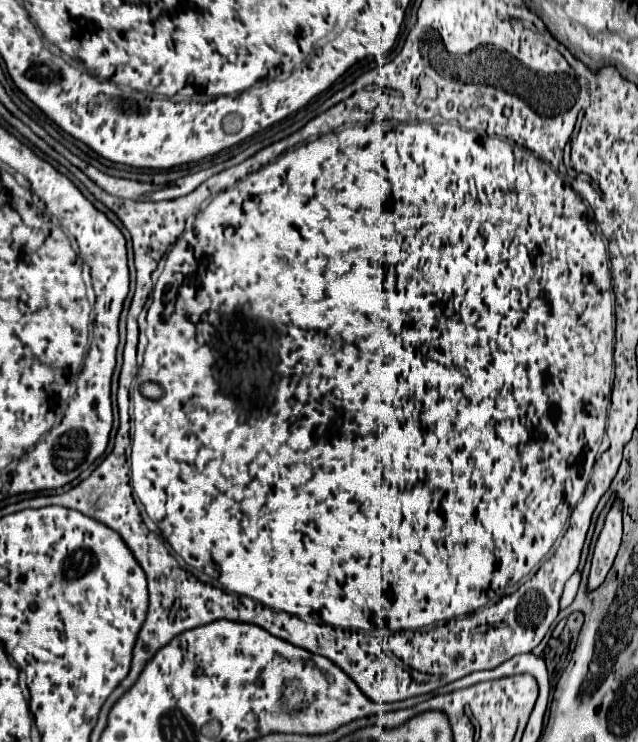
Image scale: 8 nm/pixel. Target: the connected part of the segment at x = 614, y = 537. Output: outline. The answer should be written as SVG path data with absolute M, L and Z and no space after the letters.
M616 501L606 517L604 529L598 537L598 543L594 547L594 557L592 557L592 571L588 579L588 589L596 589L606 573L610 571L614 557L620 547L620 537L622 537L622 513L620 513L620 503Z

